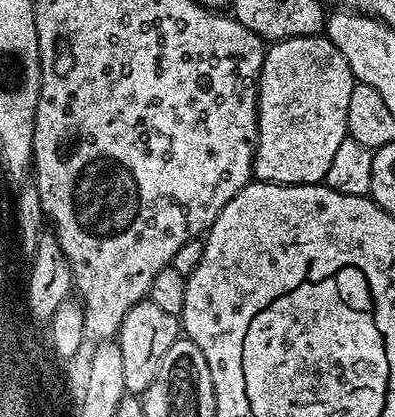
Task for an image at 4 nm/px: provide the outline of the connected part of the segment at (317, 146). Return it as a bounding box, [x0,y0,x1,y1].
[252,35,354,184]

